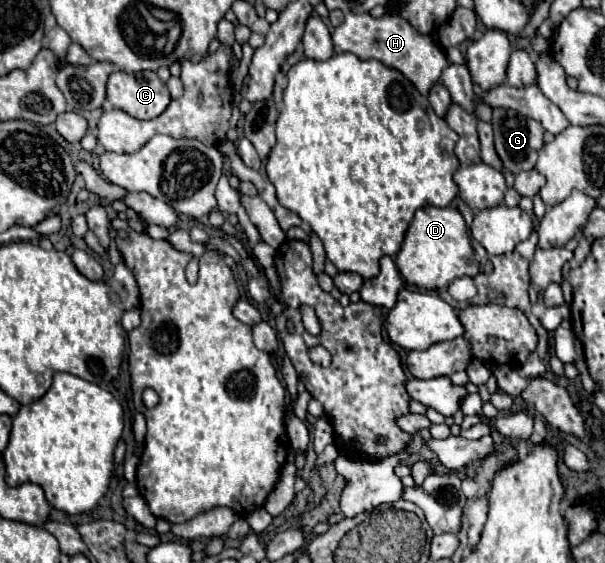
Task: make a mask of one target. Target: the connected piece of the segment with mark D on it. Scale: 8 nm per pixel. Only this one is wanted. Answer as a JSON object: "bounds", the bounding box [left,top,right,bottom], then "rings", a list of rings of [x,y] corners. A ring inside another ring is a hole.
{"bounds":[396,206,478,290],"rings":[[[450,206],[420,208],[414,214],[410,228],[406,232],[406,238],[400,246],[400,252],[396,256],[396,266],[408,284],[418,286],[422,290],[446,288],[454,278],[476,276],[478,262],[472,258],[472,246],[470,246],[470,238],[468,238],[462,214]]]}

